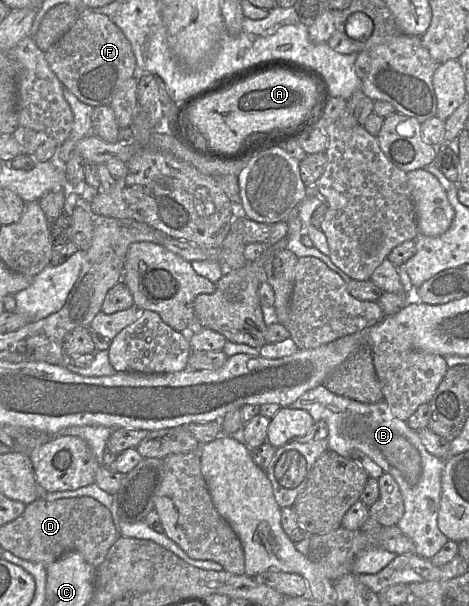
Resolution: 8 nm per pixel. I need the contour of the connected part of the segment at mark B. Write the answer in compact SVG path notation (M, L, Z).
M322 384L308 390L287 407L303 409L315 422L327 424L328 449L343 457L349 457L353 451L361 451L395 479L404 504L404 514L397 527L413 541L417 555L431 559L448 542L448 537L440 531L437 523L446 459L429 453L418 431L395 417L384 400L374 404L358 402L336 395Z

